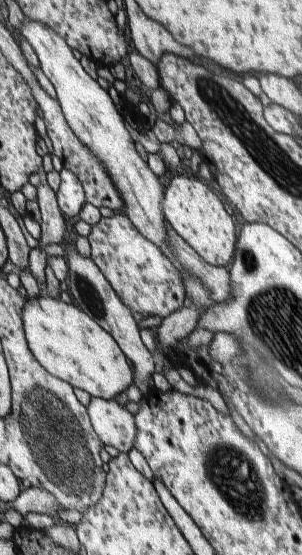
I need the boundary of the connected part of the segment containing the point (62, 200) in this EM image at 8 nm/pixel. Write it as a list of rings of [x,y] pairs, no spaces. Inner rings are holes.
[[[69,169],[60,172],[60,189],[55,193],[61,212],[69,218],[82,212],[86,202],[86,191],[81,179]]]

